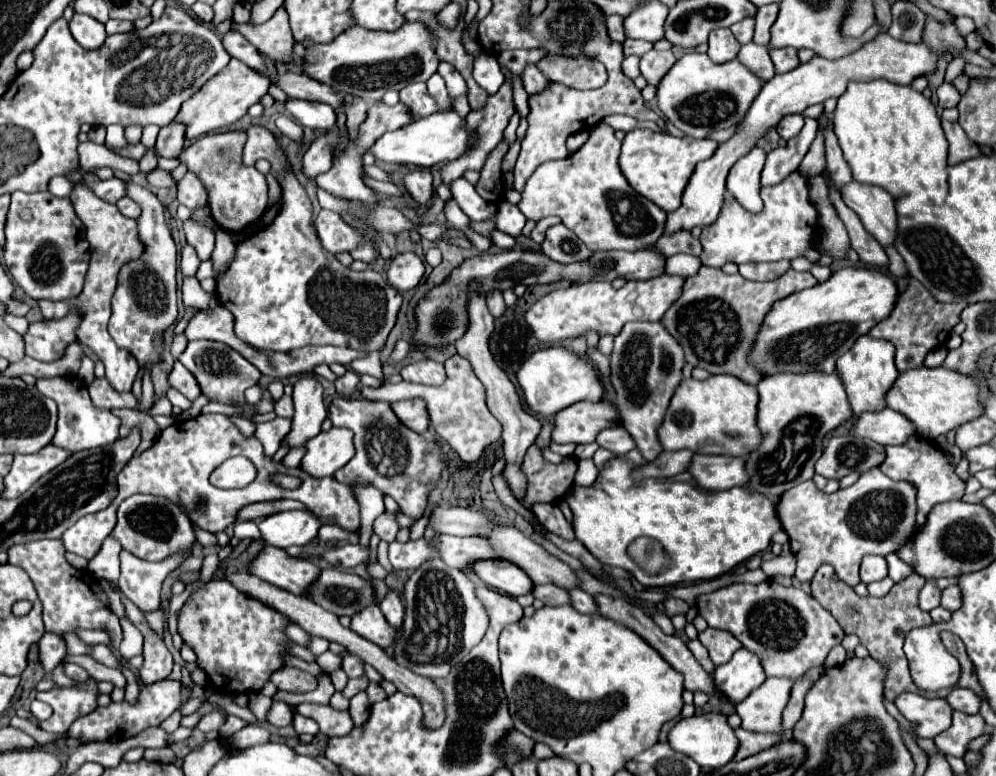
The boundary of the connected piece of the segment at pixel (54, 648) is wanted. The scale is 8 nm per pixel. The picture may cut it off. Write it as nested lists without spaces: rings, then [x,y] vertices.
[[[44,633],[42,639],[38,641],[40,645],[40,659],[42,659],[42,667],[46,677],[52,675],[52,671],[62,663],[64,655],[66,655],[66,641],[60,635],[54,633]]]

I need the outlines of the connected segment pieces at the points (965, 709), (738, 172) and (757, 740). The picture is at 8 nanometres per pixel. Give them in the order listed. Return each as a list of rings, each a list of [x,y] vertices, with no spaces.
[[[960,687],[952,689],[950,695],[946,697],[946,701],[950,703],[952,709],[962,711],[962,713],[978,713],[978,709],[980,709],[978,697],[970,689],[960,689]]]
[[[752,147],[750,153],[746,153],[744,157],[740,157],[726,179],[726,187],[728,191],[736,197],[736,201],[740,201],[740,205],[744,205],[748,211],[758,213],[762,209],[762,201],[760,201],[760,169],[764,167],[766,161],[766,151],[762,147]]]
[[[742,727],[736,729],[736,737],[740,739],[740,749],[738,749],[734,759],[750,757],[750,755],[764,751],[764,749],[782,741],[782,735],[778,735],[778,733],[752,733],[752,731],[742,729]]]

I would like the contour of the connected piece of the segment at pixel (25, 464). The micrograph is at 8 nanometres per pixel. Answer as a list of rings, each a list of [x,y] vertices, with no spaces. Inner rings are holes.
[[[46,445],[34,455],[14,455],[10,473],[4,477],[4,499],[14,499],[26,493],[42,475],[50,473],[54,467],[64,463],[72,453],[68,449],[58,449],[56,445]]]

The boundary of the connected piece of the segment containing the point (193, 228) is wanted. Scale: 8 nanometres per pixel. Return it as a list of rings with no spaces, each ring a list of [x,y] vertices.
[[[190,215],[184,221],[184,233],[188,243],[196,249],[196,255],[200,257],[200,261],[210,259],[212,251],[214,251],[214,239],[216,239],[216,223],[212,219],[206,219],[204,223],[196,221],[194,215]]]

